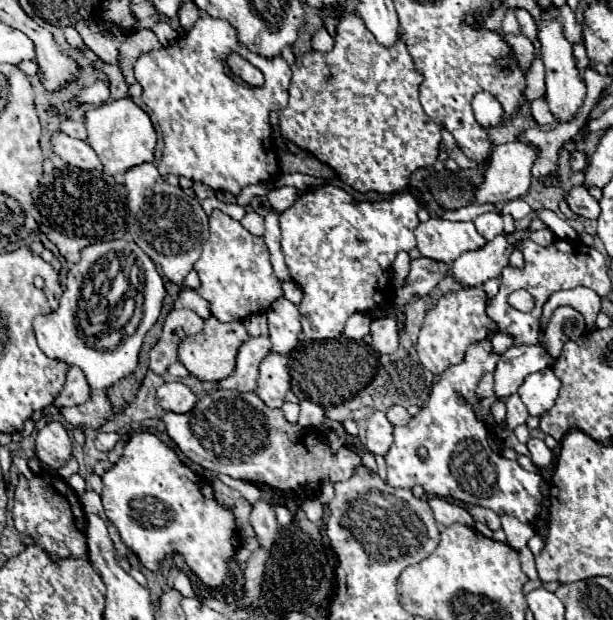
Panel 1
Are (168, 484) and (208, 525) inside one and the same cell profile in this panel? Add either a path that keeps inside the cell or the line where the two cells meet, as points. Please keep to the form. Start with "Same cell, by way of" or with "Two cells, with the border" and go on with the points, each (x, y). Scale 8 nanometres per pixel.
Same cell, by way of (192, 511), (204, 527)

